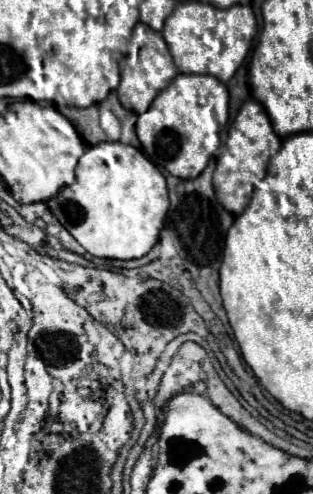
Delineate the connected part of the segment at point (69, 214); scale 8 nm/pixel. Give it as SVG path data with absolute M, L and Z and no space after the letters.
M100 142L78 160L76 180L58 192L60 208L52 211L60 224L96 258L142 258L158 242L170 206L166 178L134 146Z

